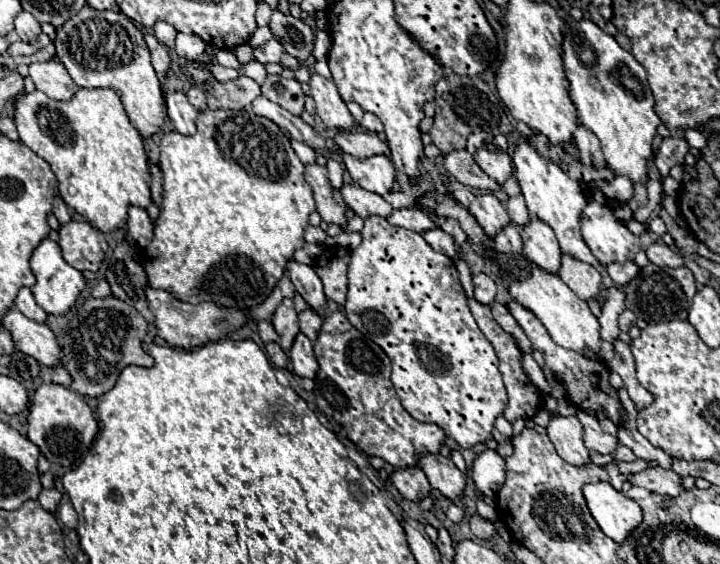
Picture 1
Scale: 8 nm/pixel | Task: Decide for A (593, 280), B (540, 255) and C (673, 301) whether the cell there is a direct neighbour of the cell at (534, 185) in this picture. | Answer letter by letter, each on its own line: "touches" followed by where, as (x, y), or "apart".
A: touches (580, 260)
B: touches (553, 231)
C: apart

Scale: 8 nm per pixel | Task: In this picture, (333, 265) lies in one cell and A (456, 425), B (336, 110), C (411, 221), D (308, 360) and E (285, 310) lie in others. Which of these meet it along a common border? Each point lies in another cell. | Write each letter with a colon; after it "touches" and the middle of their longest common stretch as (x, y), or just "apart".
A: touches (347, 278)
B: apart
C: apart
D: apart
E: apart

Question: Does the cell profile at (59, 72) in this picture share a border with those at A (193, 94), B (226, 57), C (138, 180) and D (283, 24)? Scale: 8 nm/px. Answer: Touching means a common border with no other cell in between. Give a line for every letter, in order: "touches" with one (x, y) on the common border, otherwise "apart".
A: apart
B: apart
C: touches (54, 98)
D: apart

